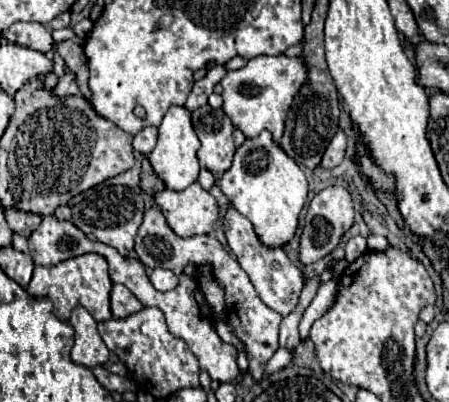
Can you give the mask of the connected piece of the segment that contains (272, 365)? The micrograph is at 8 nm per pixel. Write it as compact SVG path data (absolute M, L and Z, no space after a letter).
M286 347L278 349L278 351L276 351L276 355L266 363L266 371L264 371L264 375L268 377L270 373L274 373L274 371L282 369L284 365L288 365L288 363L292 361L292 357L294 357L294 351L292 351L292 349L286 349Z

